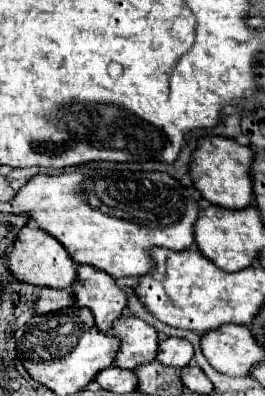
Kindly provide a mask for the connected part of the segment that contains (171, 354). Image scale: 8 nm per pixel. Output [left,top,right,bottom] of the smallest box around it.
[157,338,193,368]

